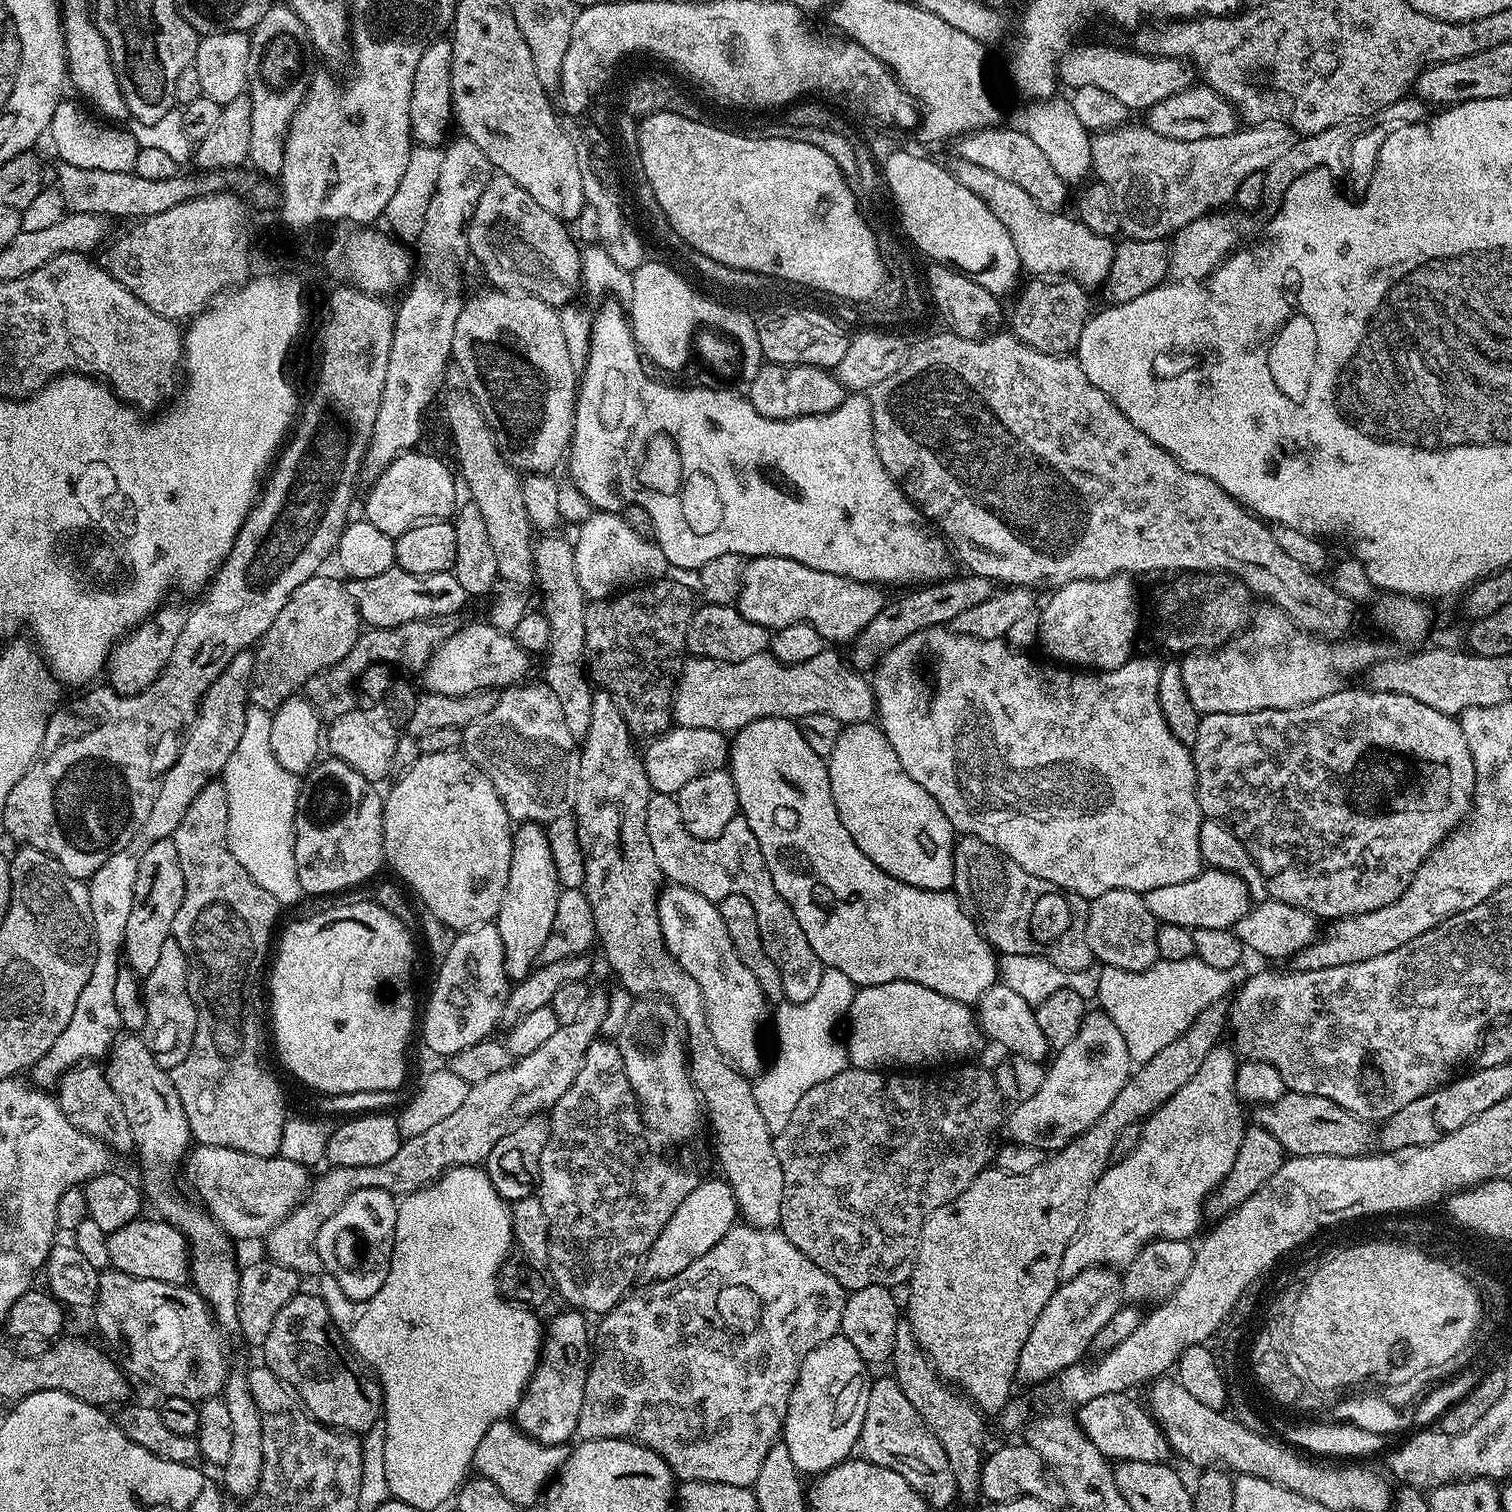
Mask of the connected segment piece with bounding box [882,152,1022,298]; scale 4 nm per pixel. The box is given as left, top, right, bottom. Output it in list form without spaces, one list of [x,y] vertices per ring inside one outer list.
[[[892,152],[888,161],[883,161],[882,173],[891,199],[892,196],[896,199],[900,220],[904,223],[909,238],[929,256],[929,261],[946,264],[949,268],[963,272],[971,280],[978,282],[978,286],[986,286],[986,290],[990,290],[995,296],[1004,298],[1007,297],[1007,292],[1017,291],[1022,269],[1014,238],[1010,238],[1006,226],[1002,226],[1002,222],[998,222],[998,218],[990,214],[990,206],[986,206],[982,198],[970,194],[970,190],[966,190],[966,186],[962,186],[962,182],[958,182],[949,169],[947,172],[942,165],[935,164],[924,156],[915,156],[912,152]]]

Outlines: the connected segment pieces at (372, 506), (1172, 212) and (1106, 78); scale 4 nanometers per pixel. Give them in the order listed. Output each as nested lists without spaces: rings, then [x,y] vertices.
[[[413,450],[402,454],[394,462],[390,462],[390,466],[381,474],[377,480],[371,485],[372,490],[368,494],[368,501],[364,504],[364,512],[362,512],[363,519],[369,520],[371,524],[374,525],[378,530],[382,530],[382,534],[391,536],[393,538],[406,534],[406,530],[410,530],[414,527],[415,524],[423,524],[429,520],[448,520],[449,517],[457,511],[458,508],[458,499],[456,500],[456,484],[458,488],[458,480],[454,475],[452,477],[452,472],[439,460],[436,456],[427,456],[426,453],[420,452],[421,450]]]
[[[1285,124],[1244,126],[1225,136],[1202,138],[1194,142],[1162,138],[1162,134],[1154,134],[1147,126],[1128,127],[1110,128],[1092,136],[1092,172],[1095,179],[1105,184],[1110,194],[1114,194],[1120,232],[1134,240],[1164,240],[1179,232],[1191,220],[1199,220],[1213,210],[1223,209],[1223,204],[1231,205],[1242,178],[1267,172],[1298,139],[1298,133]]]
[[[1083,43],[1073,47],[1068,53],[1065,53],[1060,60],[1058,78],[1061,85],[1063,87],[1064,85],[1068,86],[1070,90],[1075,90],[1082,86],[1094,85],[1098,87],[1098,89],[1114,95],[1114,98],[1118,99],[1130,110],[1136,111],[1141,109],[1141,111],[1143,111],[1160,102],[1162,98],[1170,97],[1193,83],[1193,69],[1185,61],[1161,56],[1153,56],[1154,58],[1150,58],[1142,54],[1128,52],[1104,44],[1082,44]]]

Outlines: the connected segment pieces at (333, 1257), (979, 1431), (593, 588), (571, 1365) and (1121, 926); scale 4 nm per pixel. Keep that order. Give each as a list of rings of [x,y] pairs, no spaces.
[[[377,1188],[356,1190],[318,1232],[316,1245],[321,1265],[333,1274],[342,1292],[356,1303],[373,1297],[386,1280],[392,1261],[398,1208],[399,1203],[391,1192]]]
[[[901,1318],[898,1322],[890,1364],[891,1367],[896,1367],[894,1375],[898,1386],[902,1386],[902,1394],[910,1398],[910,1406],[918,1410],[918,1414],[924,1419],[934,1438],[942,1442],[942,1450],[946,1450],[946,1458],[950,1458],[950,1470],[954,1470],[959,1499],[961,1501],[974,1499],[980,1492],[982,1468],[986,1459],[985,1413],[981,1412],[963,1392],[941,1380],[931,1360],[920,1349],[920,1343],[914,1338],[912,1327],[906,1318]]]
[[[593,511],[589,520],[579,525],[578,532],[580,537],[574,540],[574,566],[578,570],[578,586],[582,586],[589,601],[607,600],[621,590],[659,580],[669,571],[666,554],[662,554],[655,539],[640,537],[615,511]]]
[[[579,1310],[564,1311],[568,1312],[558,1313],[549,1324],[547,1321],[540,1346],[540,1359],[536,1362],[536,1368],[532,1372],[532,1377],[528,1379],[514,1413],[516,1427],[543,1444],[568,1444],[576,1436],[578,1414],[582,1414],[582,1398],[586,1390],[590,1363],[590,1328],[588,1332],[588,1324],[584,1321],[587,1320],[585,1313]]]
[[[1106,890],[1106,894],[1091,897],[1084,933],[1093,957],[1101,965],[1130,970],[1131,972],[1141,972],[1156,963],[1158,959],[1157,927],[1158,921],[1154,918],[1154,914],[1150,914],[1150,910],[1146,910],[1146,902],[1141,893],[1130,890]]]

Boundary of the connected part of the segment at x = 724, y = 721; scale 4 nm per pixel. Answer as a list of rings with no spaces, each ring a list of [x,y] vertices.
[[[831,650],[819,652],[810,658],[810,662],[801,664],[783,664],[778,658],[774,658],[768,652],[758,654],[754,658],[746,658],[746,662],[722,662],[721,660],[711,660],[710,658],[692,658],[685,663],[680,672],[680,681],[676,683],[676,697],[672,699],[672,719],[681,728],[697,728],[698,730],[714,730],[725,734],[735,734],[741,728],[745,728],[750,722],[770,718],[771,716],[781,716],[787,720],[799,718],[806,714],[831,714],[833,718],[838,718],[841,725],[862,724],[873,719],[876,712],[876,694],[867,675],[861,674],[848,663],[843,655],[840,656]]]

